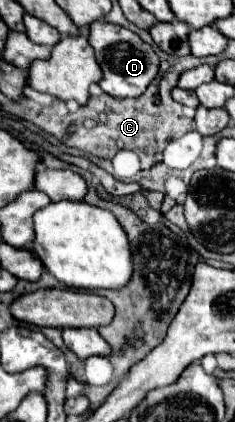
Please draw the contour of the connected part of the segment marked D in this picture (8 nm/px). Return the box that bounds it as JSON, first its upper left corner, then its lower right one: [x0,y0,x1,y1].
[88,22,158,98]

